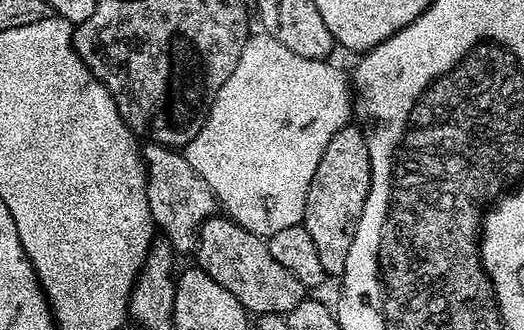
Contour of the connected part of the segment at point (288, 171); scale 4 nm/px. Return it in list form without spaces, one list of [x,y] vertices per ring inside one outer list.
[[[263,31],[253,32],[248,38],[246,47],[242,47],[238,67],[234,67],[234,71],[230,71],[230,79],[222,83],[210,107],[206,123],[202,123],[202,131],[194,135],[190,144],[183,146],[182,152],[185,159],[190,163],[190,167],[194,167],[199,177],[206,179],[210,191],[214,191],[219,208],[254,235],[267,239],[270,235],[274,235],[274,231],[282,231],[286,227],[294,227],[303,222],[306,195],[310,191],[310,179],[314,179],[314,171],[318,171],[318,159],[322,159],[322,151],[326,151],[326,143],[330,143],[330,139],[334,139],[334,135],[338,135],[338,131],[342,131],[342,127],[346,127],[353,120],[354,93],[350,88],[349,74],[343,73],[338,66],[331,65],[332,63],[328,59],[319,61],[318,59],[306,59],[302,55],[294,55],[290,47],[278,43],[278,39],[274,39],[270,34]]]

